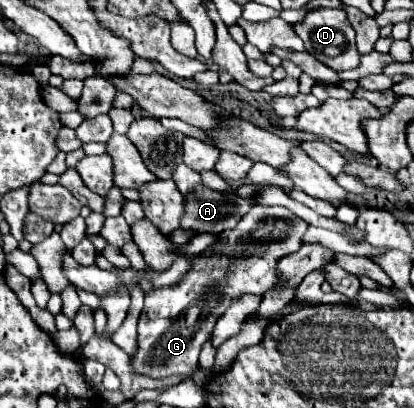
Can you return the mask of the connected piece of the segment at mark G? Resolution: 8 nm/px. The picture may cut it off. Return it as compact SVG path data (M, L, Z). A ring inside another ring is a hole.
M254 206L238 224L244 224L244 238L240 248L236 248L242 250L242 254L232 250L232 254L226 252L226 256L214 254L210 258L196 258L192 260L192 270L176 286L146 294L138 323L137 351L130 360L136 372L150 378L172 374L184 378L192 376L198 368L202 344L208 340L216 320L232 304L234 296L274 290L278 282L278 258L298 252L308 230L306 222L290 214L284 206ZM252 236L256 236L256 240L252 240ZM210 296L214 296L214 300L210 300Z

